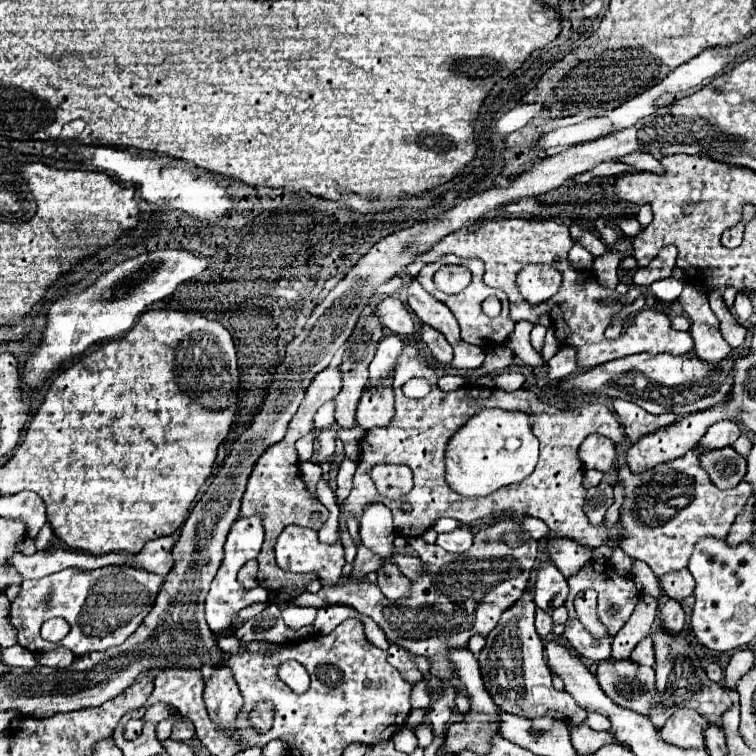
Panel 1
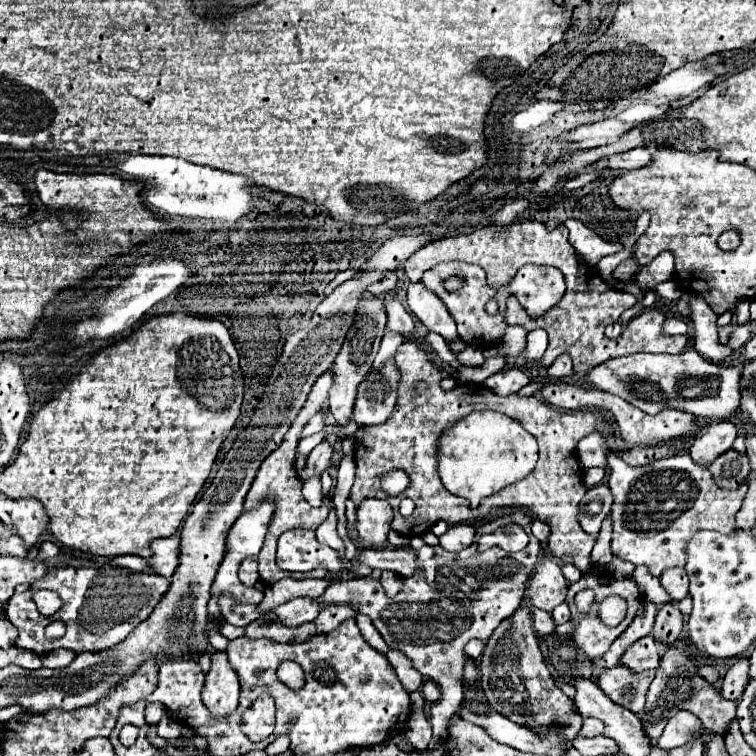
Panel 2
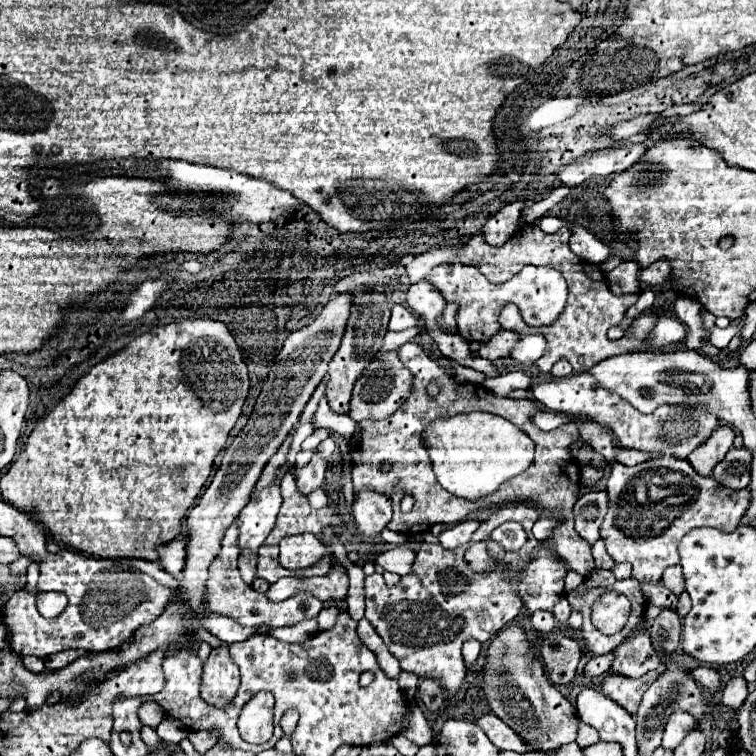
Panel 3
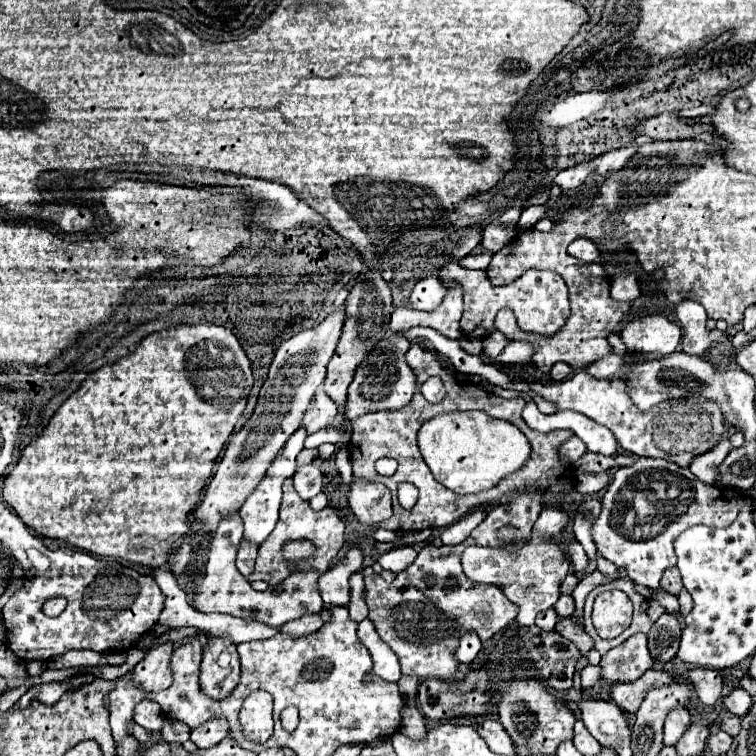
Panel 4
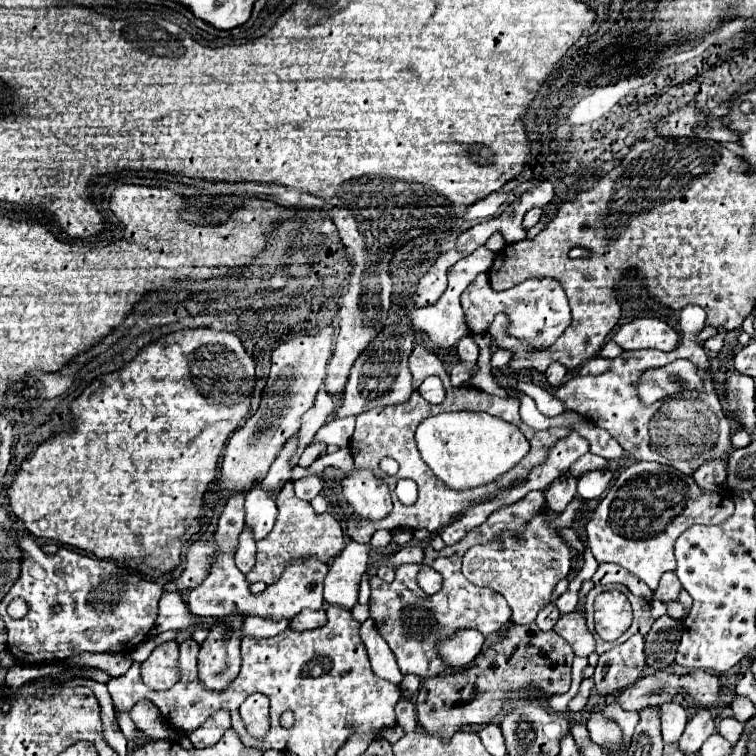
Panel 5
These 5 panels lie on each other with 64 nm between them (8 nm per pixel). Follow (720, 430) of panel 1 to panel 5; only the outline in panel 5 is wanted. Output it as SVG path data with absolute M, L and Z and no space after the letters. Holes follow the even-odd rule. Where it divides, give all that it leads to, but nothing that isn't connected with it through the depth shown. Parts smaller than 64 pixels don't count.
M710 460L710 462L702 464L694 472L694 482L698 482L698 486L702 486L702 490L706 490L706 492L722 490L722 486L726 482L726 470L724 470L722 462L720 460Z

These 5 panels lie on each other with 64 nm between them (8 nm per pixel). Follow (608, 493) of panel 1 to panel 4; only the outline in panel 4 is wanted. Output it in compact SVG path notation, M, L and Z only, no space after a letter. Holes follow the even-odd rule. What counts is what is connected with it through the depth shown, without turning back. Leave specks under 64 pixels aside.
M590 498L584 504L580 504L574 514L574 522L572 522L574 536L582 544L586 556L590 558L588 566L584 570L580 570L578 574L590 574L596 570L596 546L592 544L590 528L592 528L592 522L598 518L598 514L600 514L600 500L596 500L596 498Z

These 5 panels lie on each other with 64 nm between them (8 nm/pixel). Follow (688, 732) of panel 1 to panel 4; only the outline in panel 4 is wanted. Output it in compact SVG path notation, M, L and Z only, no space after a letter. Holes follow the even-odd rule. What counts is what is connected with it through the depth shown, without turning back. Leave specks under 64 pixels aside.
M682 706L670 710L670 714L666 716L666 722L664 722L664 744L666 746L674 746L680 736L684 734L684 730L690 726L692 718L690 718L690 712Z

